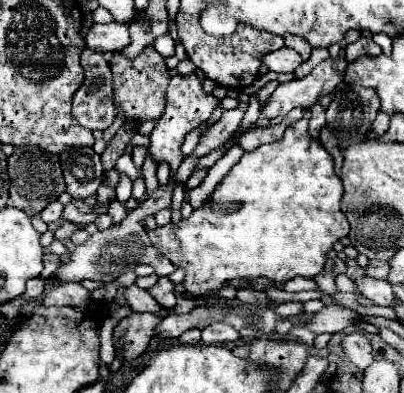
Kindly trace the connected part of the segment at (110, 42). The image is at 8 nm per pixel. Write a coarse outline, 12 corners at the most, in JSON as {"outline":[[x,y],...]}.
{"outline":[[125,23],[93,25],[85,37],[95,51],[129,45]]}

